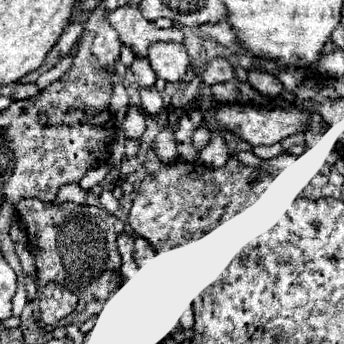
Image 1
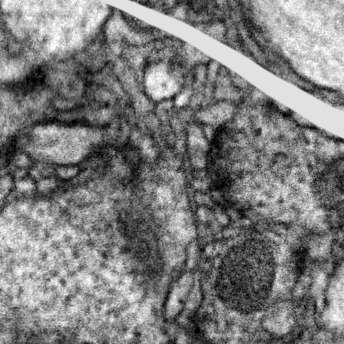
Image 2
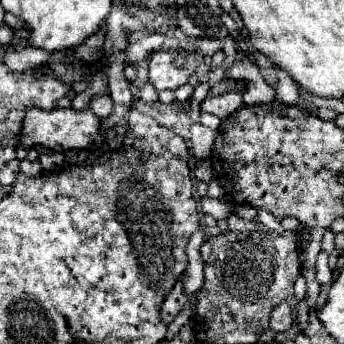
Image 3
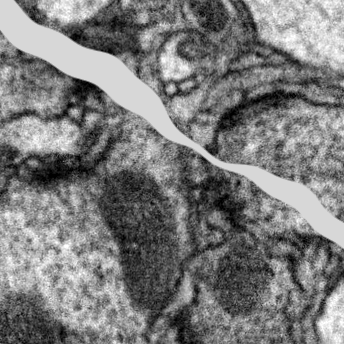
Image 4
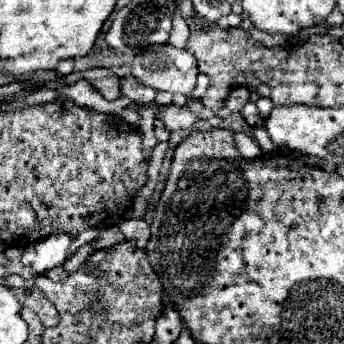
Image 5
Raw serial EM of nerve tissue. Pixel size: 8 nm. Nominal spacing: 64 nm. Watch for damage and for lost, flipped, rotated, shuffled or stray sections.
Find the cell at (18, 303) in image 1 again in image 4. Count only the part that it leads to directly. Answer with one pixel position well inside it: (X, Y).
(321, 259)

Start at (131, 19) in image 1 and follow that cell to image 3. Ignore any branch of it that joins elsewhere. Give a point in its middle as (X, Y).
(205, 47)

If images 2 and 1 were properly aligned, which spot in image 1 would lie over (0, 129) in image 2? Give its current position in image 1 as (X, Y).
(334, 113)

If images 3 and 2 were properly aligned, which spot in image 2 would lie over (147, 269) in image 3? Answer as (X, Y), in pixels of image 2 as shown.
(144, 276)

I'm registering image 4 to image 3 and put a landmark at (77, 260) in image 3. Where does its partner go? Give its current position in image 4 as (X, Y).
(72, 268)

